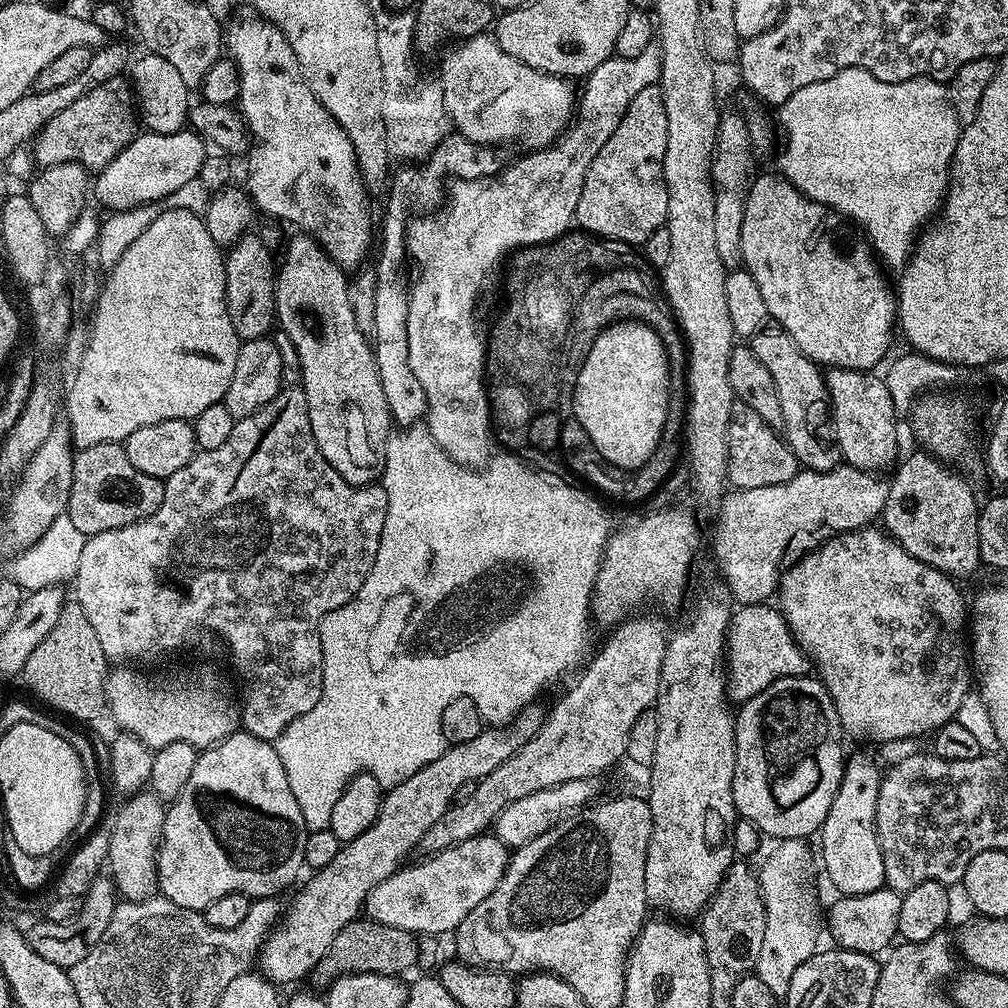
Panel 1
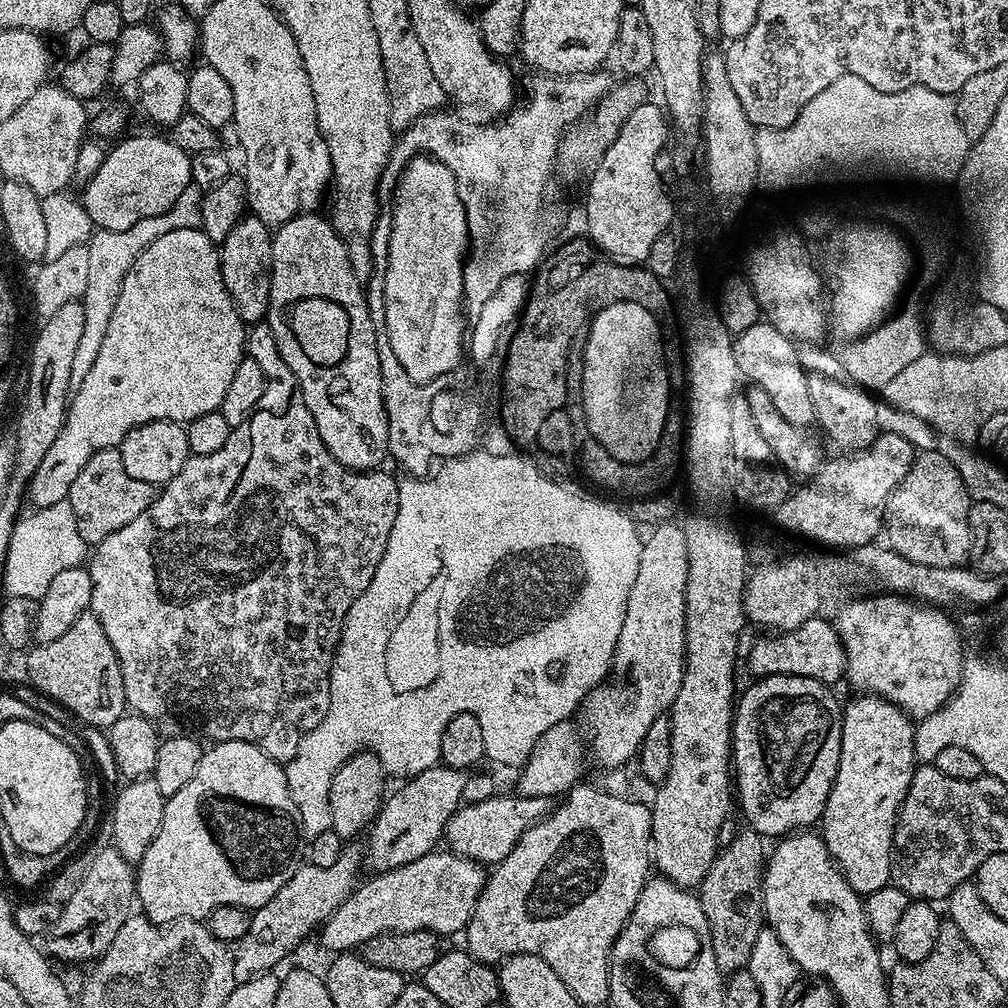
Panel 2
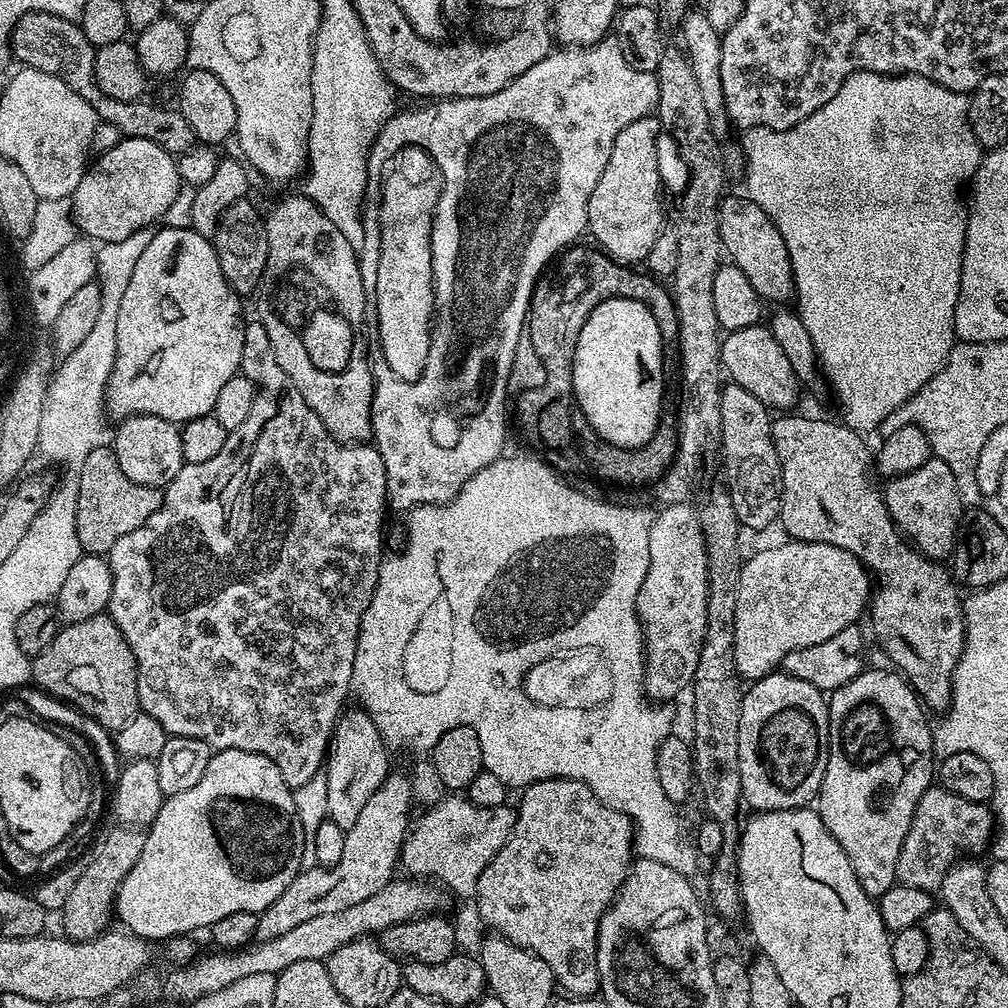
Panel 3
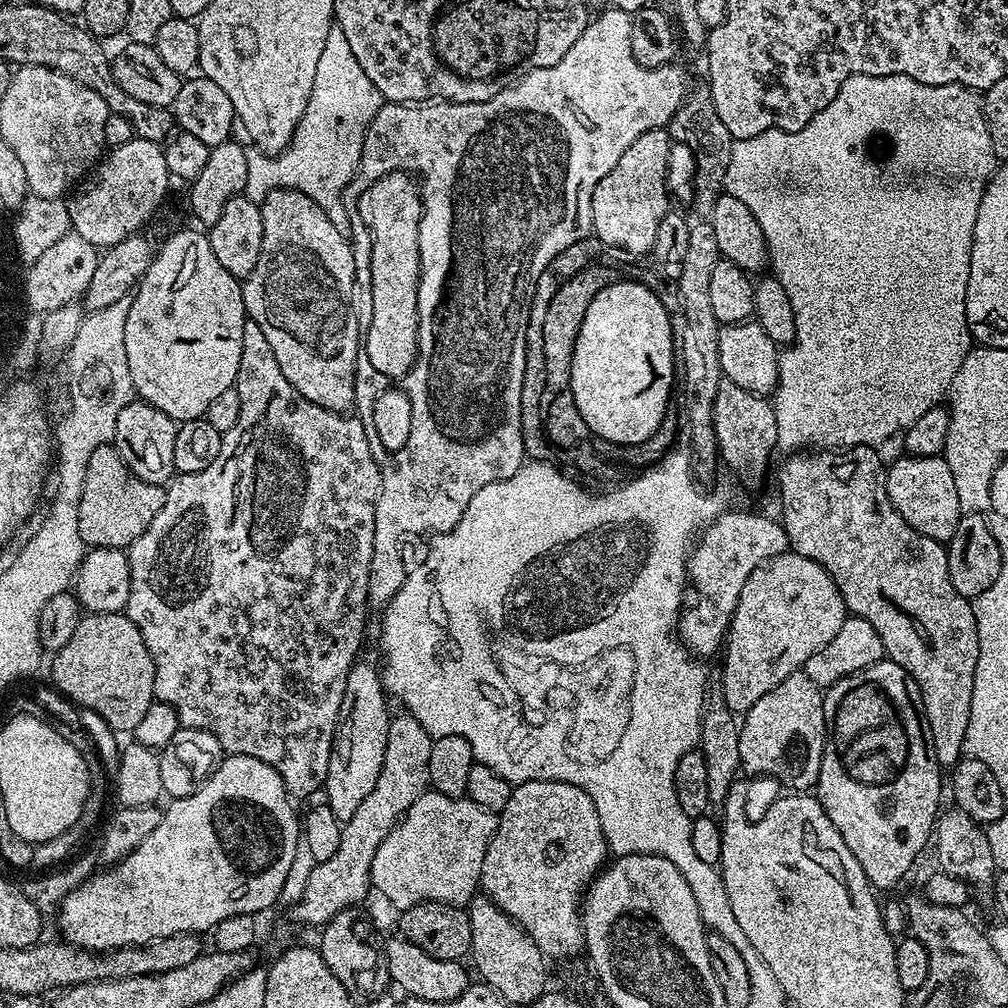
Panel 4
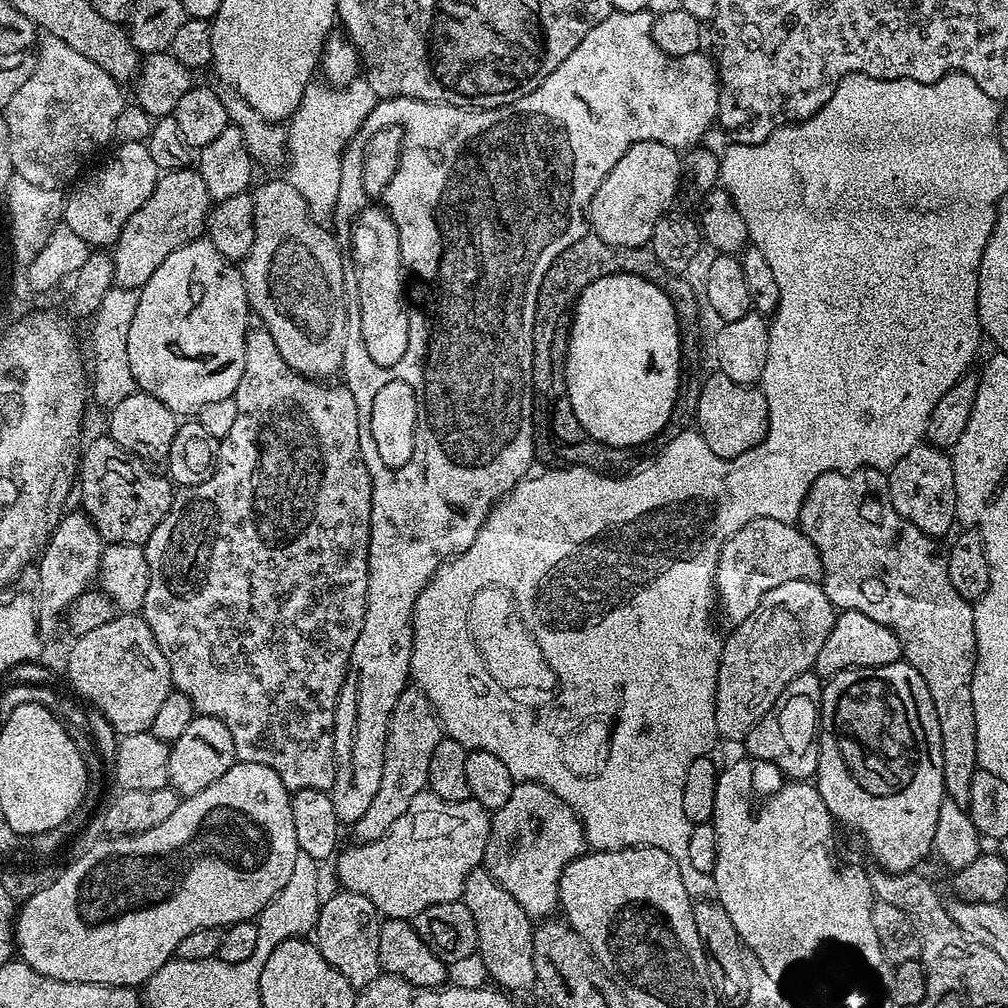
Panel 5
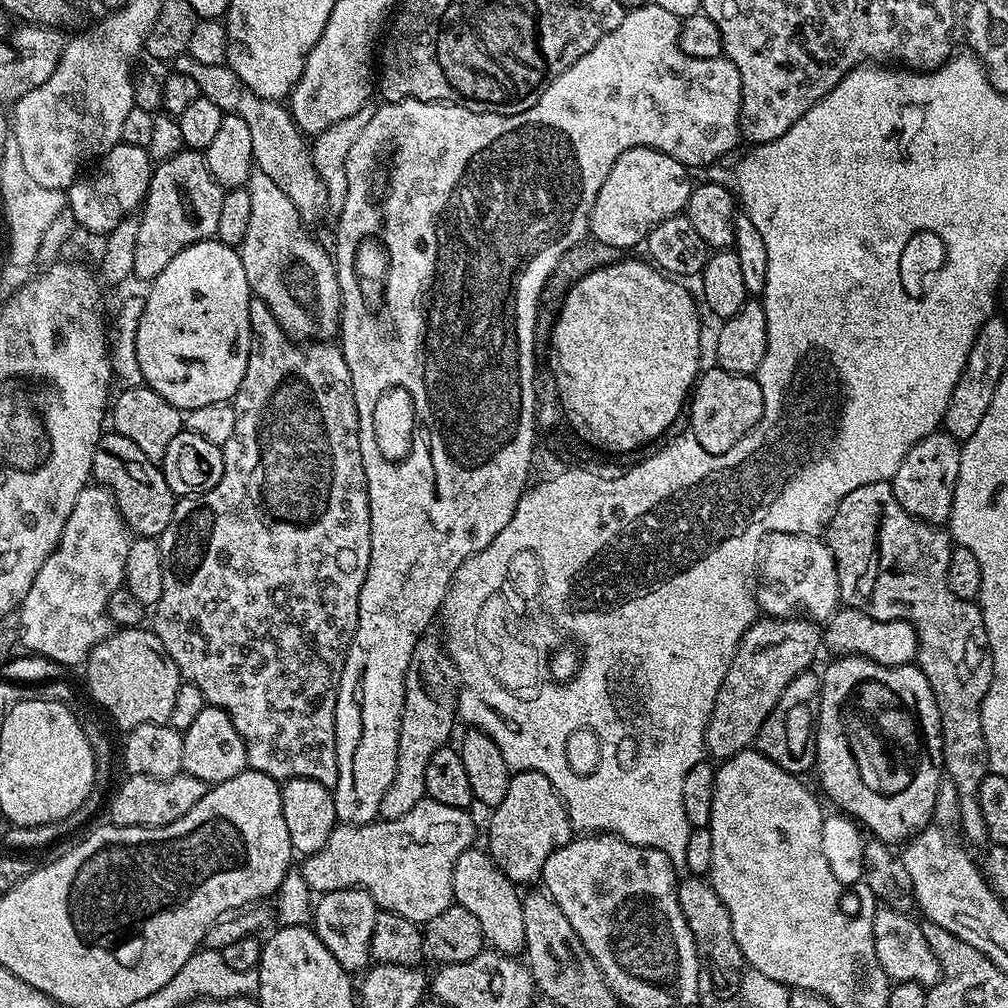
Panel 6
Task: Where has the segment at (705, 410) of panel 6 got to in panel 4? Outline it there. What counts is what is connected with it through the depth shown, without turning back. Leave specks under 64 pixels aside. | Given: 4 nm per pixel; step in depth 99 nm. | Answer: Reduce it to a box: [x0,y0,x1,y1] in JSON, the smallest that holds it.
[712,379,780,487]

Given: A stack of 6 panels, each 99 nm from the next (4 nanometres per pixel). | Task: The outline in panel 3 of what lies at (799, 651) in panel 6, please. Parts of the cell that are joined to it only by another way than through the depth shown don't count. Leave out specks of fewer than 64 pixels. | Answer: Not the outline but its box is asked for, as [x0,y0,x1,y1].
[734,538,874,682]

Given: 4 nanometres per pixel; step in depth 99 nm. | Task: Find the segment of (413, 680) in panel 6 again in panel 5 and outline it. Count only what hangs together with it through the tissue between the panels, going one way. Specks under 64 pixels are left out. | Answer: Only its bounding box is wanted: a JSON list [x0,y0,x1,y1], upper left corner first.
[350,686,441,844]

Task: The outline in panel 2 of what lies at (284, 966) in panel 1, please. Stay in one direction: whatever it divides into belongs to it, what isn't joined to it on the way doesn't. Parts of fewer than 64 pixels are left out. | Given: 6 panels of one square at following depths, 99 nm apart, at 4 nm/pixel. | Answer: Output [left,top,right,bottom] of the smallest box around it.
[366,766,469,873]

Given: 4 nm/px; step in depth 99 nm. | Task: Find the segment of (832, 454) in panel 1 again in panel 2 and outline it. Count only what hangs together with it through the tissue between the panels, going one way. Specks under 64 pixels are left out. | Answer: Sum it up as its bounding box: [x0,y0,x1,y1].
[733,322,816,430]

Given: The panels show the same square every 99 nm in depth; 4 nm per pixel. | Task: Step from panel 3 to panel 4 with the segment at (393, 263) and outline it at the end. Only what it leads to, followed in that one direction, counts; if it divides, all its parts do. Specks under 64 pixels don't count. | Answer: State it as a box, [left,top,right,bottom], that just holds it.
[360,170,423,374]

